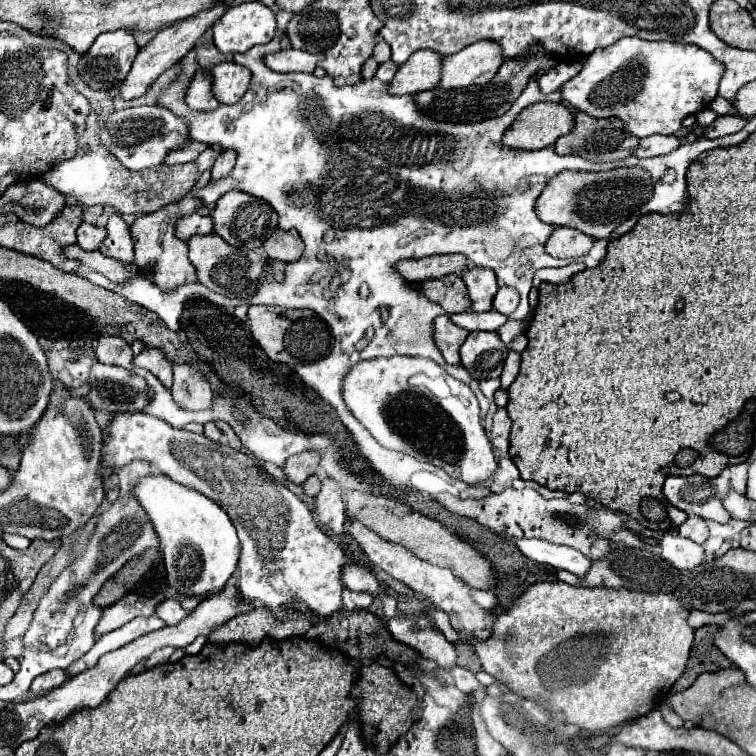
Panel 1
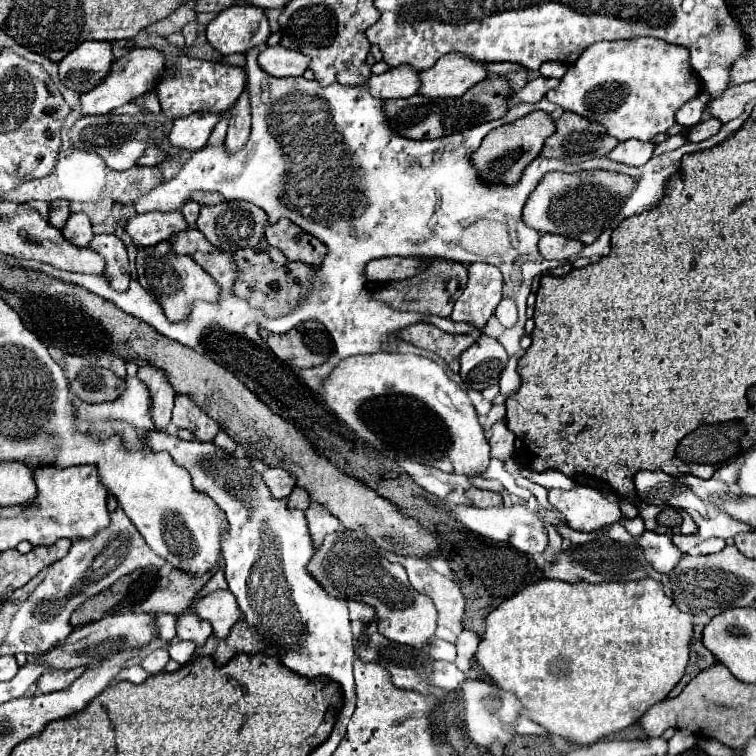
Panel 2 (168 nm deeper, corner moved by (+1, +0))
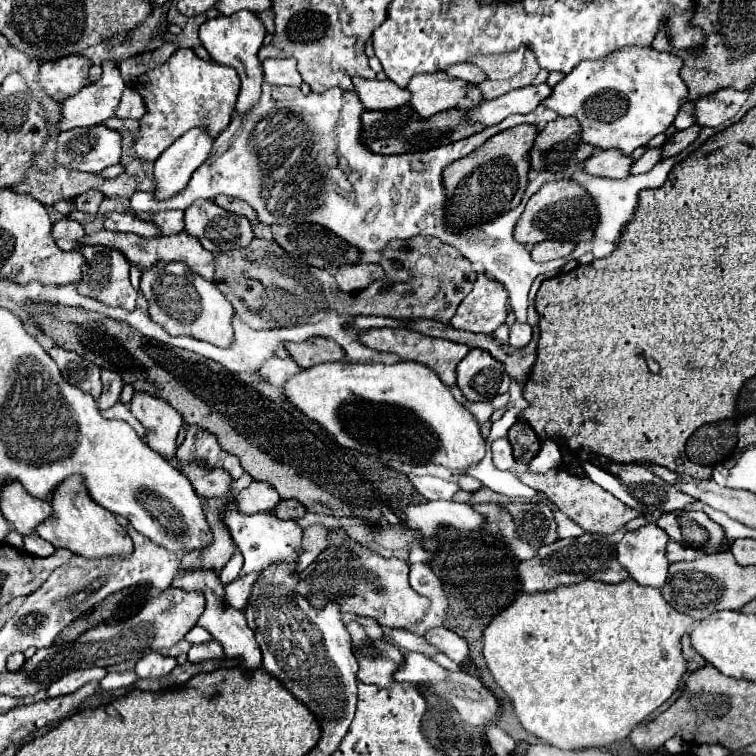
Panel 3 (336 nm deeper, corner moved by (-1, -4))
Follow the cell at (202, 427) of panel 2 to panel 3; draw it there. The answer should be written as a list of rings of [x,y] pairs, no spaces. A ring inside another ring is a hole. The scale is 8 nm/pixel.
[[[187,426],[187,436],[185,442],[177,448],[177,460],[179,464],[189,464],[189,462],[201,462],[207,468],[215,468],[219,460],[221,446],[215,440],[215,436],[199,430],[197,426]]]

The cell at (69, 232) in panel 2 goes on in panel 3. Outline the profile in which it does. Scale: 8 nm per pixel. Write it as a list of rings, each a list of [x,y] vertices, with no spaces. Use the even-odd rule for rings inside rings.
[[[61,218],[53,224],[51,236],[63,250],[75,250],[75,240],[83,238],[85,230],[79,222],[75,222],[71,218]]]

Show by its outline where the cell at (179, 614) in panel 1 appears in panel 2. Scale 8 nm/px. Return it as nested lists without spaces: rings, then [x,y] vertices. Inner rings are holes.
[[[183,612],[177,616],[177,638],[193,640],[197,646],[203,646],[205,640],[211,636],[211,626],[203,618],[197,618],[193,612]]]

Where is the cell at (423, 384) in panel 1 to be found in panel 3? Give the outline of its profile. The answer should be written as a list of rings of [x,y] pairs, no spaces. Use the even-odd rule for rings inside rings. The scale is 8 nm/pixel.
[[[327,362],[301,370],[283,384],[285,398],[321,424],[345,448],[401,462],[433,462],[467,470],[485,456],[485,440],[473,414],[455,402],[433,370],[419,362]]]

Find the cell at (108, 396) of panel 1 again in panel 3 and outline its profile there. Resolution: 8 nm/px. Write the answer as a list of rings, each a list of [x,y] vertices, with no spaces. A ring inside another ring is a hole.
[[[53,346],[49,350],[49,356],[55,360],[63,378],[69,384],[81,388],[83,392],[91,394],[93,398],[99,398],[101,386],[103,386],[101,378],[99,378],[99,374],[101,374],[99,366],[95,366],[93,362],[87,362],[85,358],[81,358],[75,352],[67,352],[67,350],[57,348],[57,346]]]

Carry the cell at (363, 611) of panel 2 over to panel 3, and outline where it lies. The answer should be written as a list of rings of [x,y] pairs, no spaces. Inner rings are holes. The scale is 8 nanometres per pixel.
[[[355,616],[355,620],[349,620],[345,626],[351,634],[353,654],[359,662],[359,682],[377,684],[383,688],[391,686],[393,684],[393,672],[399,668],[399,664],[403,664],[401,650],[397,650],[397,646],[381,640],[383,628],[375,620],[361,618],[361,616],[359,618]]]

